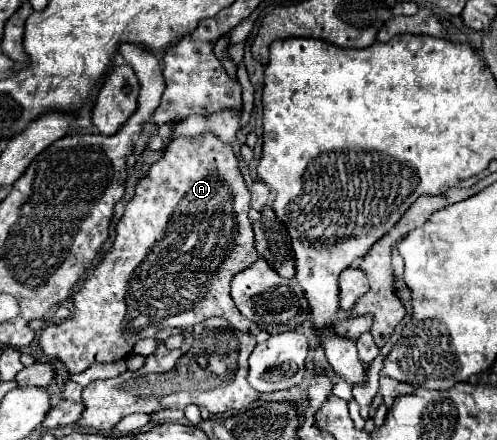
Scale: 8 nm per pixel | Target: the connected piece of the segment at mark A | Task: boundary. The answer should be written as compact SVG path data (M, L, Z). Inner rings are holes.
M210 131L196 137L172 139L164 155L150 165L148 175L138 181L136 197L130 199L118 221L112 249L86 273L80 289L74 293L74 315L42 329L38 345L44 355L62 363L68 373L80 373L92 363L116 363L124 359L140 339L154 337L164 327L190 327L210 317L220 317L234 329L248 333L250 321L238 313L230 297L232 277L258 259L248 211L250 191L230 143L220 141ZM168 233L170 243L162 243Z

